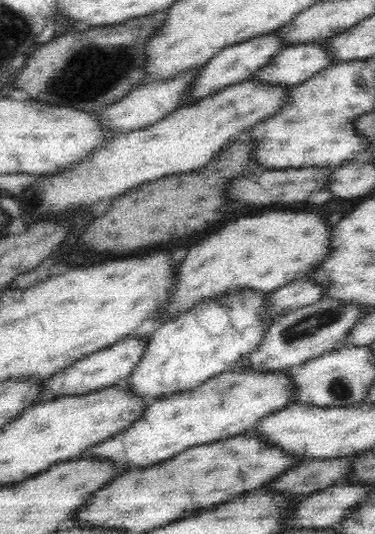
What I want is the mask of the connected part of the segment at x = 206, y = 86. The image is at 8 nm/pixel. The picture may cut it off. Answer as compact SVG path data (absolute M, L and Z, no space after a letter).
M264 34L223 49L220 53L214 55L212 59L209 59L208 63L200 67L200 73L198 73L198 77L194 81L194 87L186 95L186 103L184 105L190 105L203 97L208 97L224 89L224 87L251 79L254 73L264 69L282 49L289 46L284 44L276 34Z

